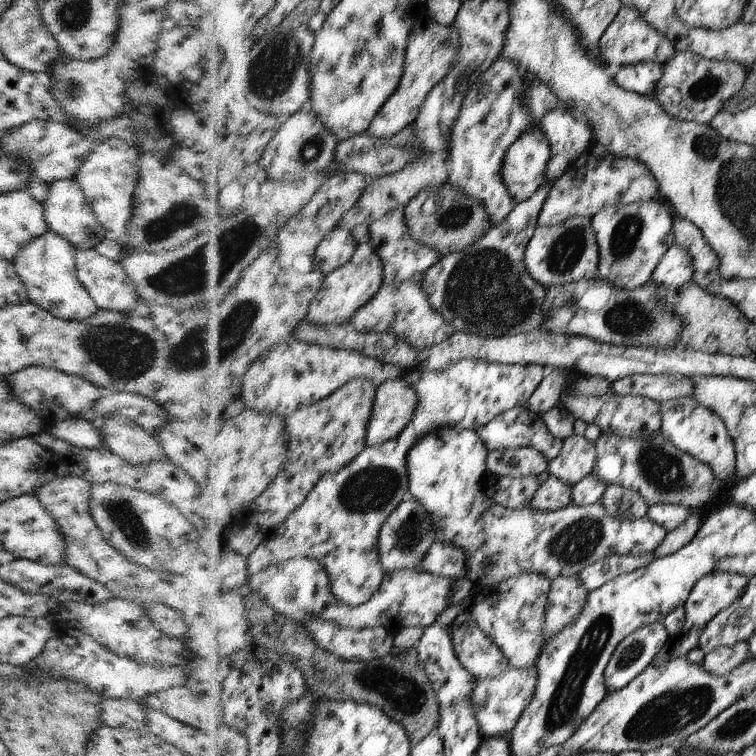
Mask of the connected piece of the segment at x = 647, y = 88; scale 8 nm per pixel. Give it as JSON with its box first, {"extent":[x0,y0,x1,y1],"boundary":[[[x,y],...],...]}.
{"extent":[614,61,663,97],"boundary":[[[654,61],[621,67],[614,78],[622,90],[654,97],[662,76],[663,62]]]}

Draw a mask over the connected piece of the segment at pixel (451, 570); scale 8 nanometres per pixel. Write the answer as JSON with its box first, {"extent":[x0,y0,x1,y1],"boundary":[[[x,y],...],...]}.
{"extent":[422,542,466,578],"boundary":[[[452,542],[434,543],[428,550],[427,557],[422,562],[423,568],[432,574],[443,578],[465,578],[466,577],[466,554],[462,548],[458,548]]]}

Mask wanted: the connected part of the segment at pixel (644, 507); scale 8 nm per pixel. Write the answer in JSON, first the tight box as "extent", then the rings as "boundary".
{"extent":[600,485,649,520],"boundary":[[[607,485],[600,498],[604,510],[620,520],[638,520],[647,516],[649,504],[635,490],[620,485]]]}

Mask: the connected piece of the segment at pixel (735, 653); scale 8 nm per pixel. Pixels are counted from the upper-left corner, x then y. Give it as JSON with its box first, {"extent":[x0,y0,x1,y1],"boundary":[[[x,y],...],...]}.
{"extent":[702,641,751,676],"boundary":[[[748,641],[739,642],[738,644],[723,646],[712,653],[705,654],[702,666],[707,669],[708,674],[726,676],[726,674],[732,674],[732,670],[742,666],[750,656],[751,644]]]}

